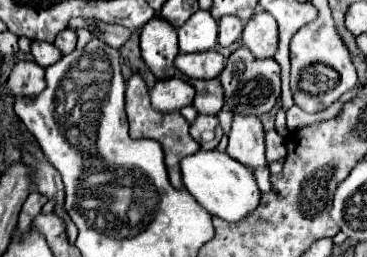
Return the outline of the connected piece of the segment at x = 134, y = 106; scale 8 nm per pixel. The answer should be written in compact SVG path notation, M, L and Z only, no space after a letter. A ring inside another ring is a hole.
M132 75L126 83L126 115L128 115L128 123L130 123L130 137L132 139L140 139L140 137L148 137L158 141L164 147L164 159L166 159L166 169L168 169L168 177L170 183L178 189L182 189L182 179L180 179L180 159L184 159L186 155L192 155L200 149L200 145L190 137L188 127L190 123L180 115L180 113L160 113L156 109L152 109L150 105L150 95L148 95L148 87L146 81L142 79L142 75Z

